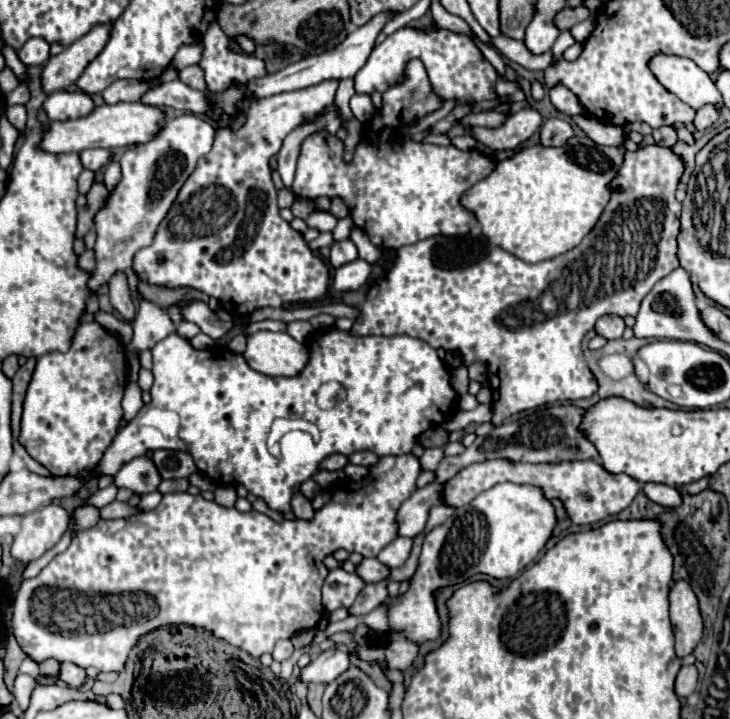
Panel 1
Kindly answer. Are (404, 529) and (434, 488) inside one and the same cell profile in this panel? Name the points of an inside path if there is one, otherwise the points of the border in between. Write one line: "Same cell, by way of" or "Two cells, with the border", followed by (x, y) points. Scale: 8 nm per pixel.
Same cell, by way of (418, 509)

